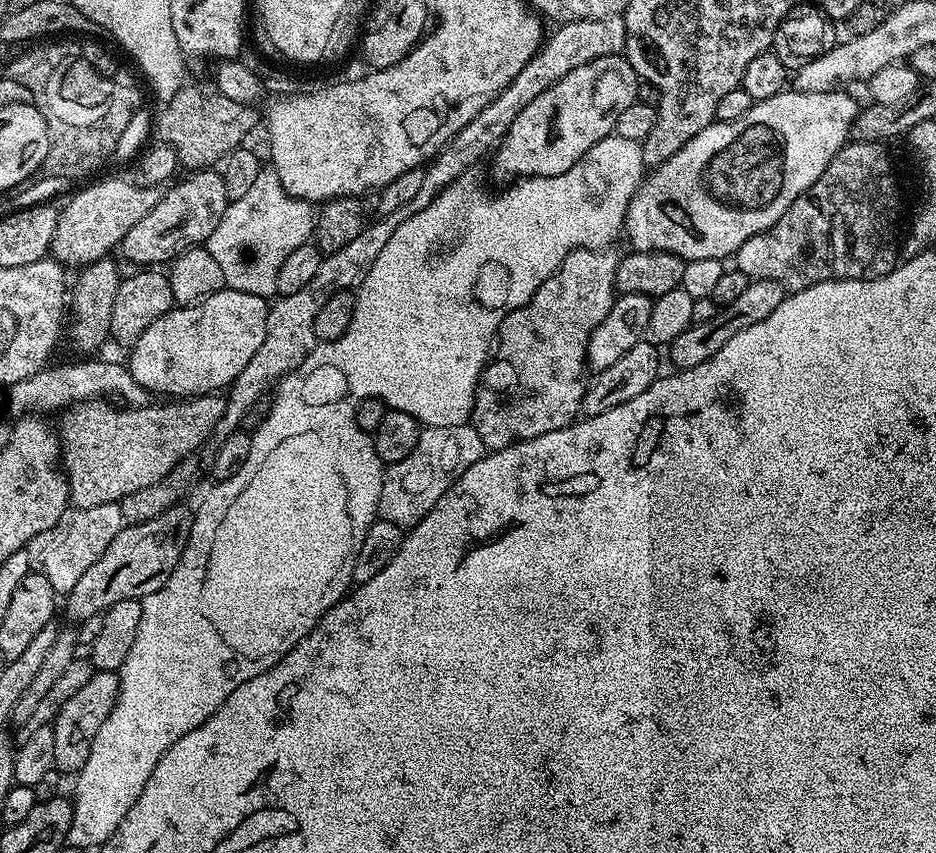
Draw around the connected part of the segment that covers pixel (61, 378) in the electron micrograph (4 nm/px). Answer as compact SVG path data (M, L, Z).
M84 358L81 364L56 364L45 366L30 378L11 385L8 392L8 412L12 418L23 418L29 414L44 414L46 410L62 410L72 403L93 398L116 398L121 396L125 405L146 408L153 403L154 396L134 378L134 374L123 363L116 360Z

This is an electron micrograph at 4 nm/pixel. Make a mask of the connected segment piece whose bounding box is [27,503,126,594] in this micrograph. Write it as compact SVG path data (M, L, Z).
M119 503L89 508L69 507L62 518L58 518L58 522L50 526L50 530L42 530L42 534L29 542L27 550L32 563L31 571L41 572L46 582L54 586L57 594L67 594L74 590L74 585L82 579L82 574L86 574L86 570L90 570L90 566L94 566L98 558L102 558L106 546L110 546L110 542L118 538L125 526Z

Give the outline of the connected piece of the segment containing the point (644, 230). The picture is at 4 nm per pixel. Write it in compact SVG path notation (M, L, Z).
M785 90L774 94L774 98L755 101L752 108L746 110L746 114L742 118L716 120L713 123L707 124L697 136L690 138L690 142L686 142L670 159L655 165L645 175L640 189L634 194L634 198L624 215L623 231L626 233L626 236L628 232L628 240L632 243L629 245L637 252L669 252L675 256L681 256L685 262L697 260L698 258L718 258L719 260L724 260L736 253L738 246L742 246L742 242L746 242L746 238L750 238L754 234L758 234L762 230L774 226L774 222L778 222L778 218L782 218L782 214L788 209L790 202L794 202L794 198L801 196L820 177L822 170L826 170L826 166L838 155L840 149L849 143L852 121L856 119L858 103L856 104L854 97L847 96L846 93L840 91L798 92L795 90Z

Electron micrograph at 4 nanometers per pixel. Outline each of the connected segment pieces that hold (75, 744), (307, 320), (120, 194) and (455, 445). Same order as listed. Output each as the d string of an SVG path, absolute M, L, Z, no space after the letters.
M93 671L90 682L74 693L66 706L58 710L55 720L51 723L54 730L54 762L56 771L61 774L75 774L86 766L86 758L90 758L90 746L102 730L102 722L110 718L120 693L120 677L115 672Z
M623 15L590 18L589 20L569 20L561 25L553 36L551 33L547 37L534 58L526 66L522 66L522 70L518 70L518 78L514 78L514 82L510 82L510 86L506 86L506 90L502 90L502 94L498 94L498 98L494 98L490 106L483 108L478 118L466 122L466 126L462 126L462 130L454 134L451 142L432 157L424 171L422 188L418 190L418 194L414 194L414 198L410 198L406 206L394 210L388 216L373 219L373 224L372 221L365 223L362 234L358 234L358 238L346 242L342 250L325 255L318 274L314 274L313 280L306 286L302 286L298 294L280 296L275 301L277 304L273 303L269 307L266 338L262 338L262 346L258 346L254 358L250 358L250 362L246 362L246 366L242 366L240 373L232 379L226 392L226 410L222 418L218 418L218 424L212 431L213 441L225 440L229 434L237 431L243 425L240 423L243 422L248 407L255 400L262 399L264 395L267 397L285 376L291 374L309 356L318 343L314 334L314 318L318 318L318 310L322 310L326 298L330 298L334 292L341 290L359 289L370 266L374 266L374 258L378 258L390 234L394 234L394 230L398 230L398 226L402 226L406 218L430 206L430 202L434 202L439 192L449 188L459 176L465 175L470 170L468 168L472 167L488 151L489 155L504 139L504 133L508 131L510 122L514 122L514 118L518 118L518 114L522 114L522 110L526 110L526 106L530 106L530 102L534 102L534 98L538 98L542 90L550 90L554 82L566 78L570 70L578 70L578 66L586 66L586 62L594 62L603 56L619 56L624 52Z
M127 178L121 180L100 180L89 188L84 188L65 208L59 209L58 226L54 230L51 259L58 263L71 266L93 264L95 260L105 259L108 252L119 249L126 233L137 224L163 198L165 189L134 186Z
M471 423L458 426L425 427L418 438L418 446L402 458L402 462L387 465L382 476L379 519L394 522L402 530L411 529L446 494L446 490L474 462L486 455L482 438Z

